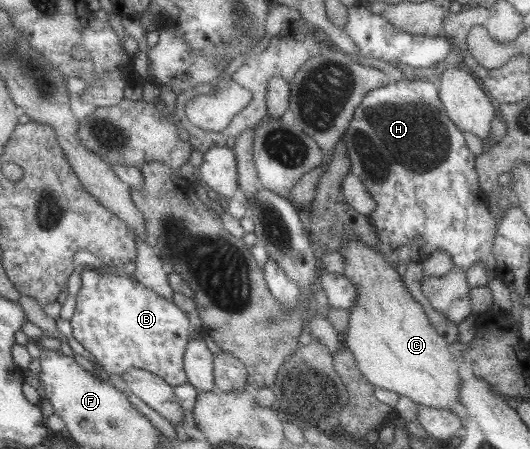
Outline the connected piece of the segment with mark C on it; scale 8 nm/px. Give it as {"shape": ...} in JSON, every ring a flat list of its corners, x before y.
{"shape":[[349,237,340,250,345,260,342,275,349,278,357,290,353,306,349,309,348,330,341,335,341,340,354,357,361,375,374,387,392,391,398,397,409,398,418,406,451,412,451,405,460,404,458,388,461,380,448,343,430,326,423,307,409,294,399,273,371,245]]}

